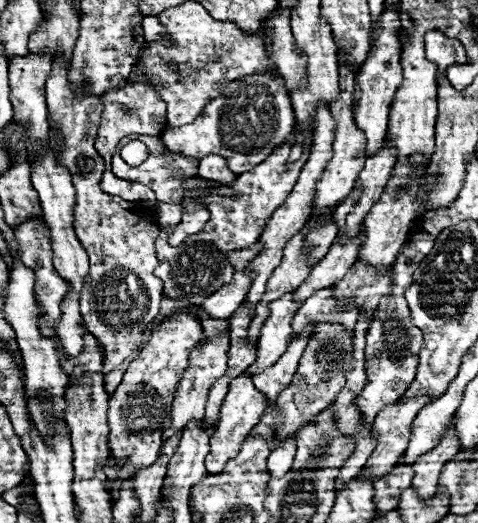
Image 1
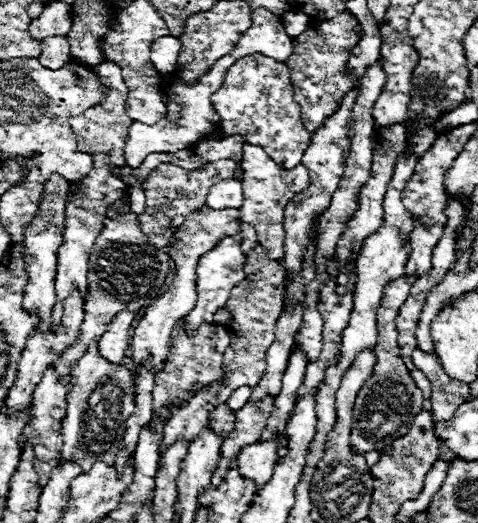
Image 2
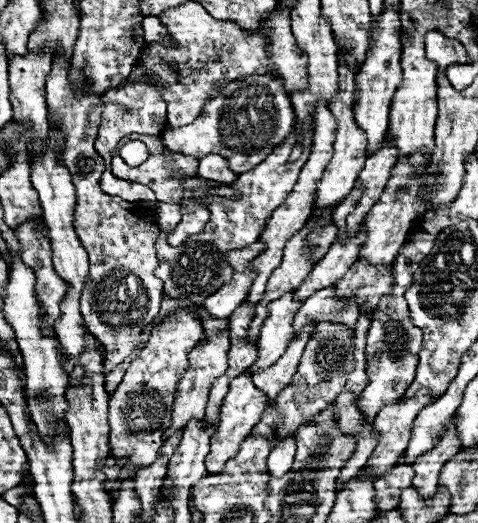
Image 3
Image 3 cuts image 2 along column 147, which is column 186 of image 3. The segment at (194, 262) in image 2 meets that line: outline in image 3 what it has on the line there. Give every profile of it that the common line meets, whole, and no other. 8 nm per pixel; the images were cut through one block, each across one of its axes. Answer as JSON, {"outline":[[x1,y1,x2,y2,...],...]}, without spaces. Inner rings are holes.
{"outline":[[176,310,168,314,150,334,150,340,142,348,140,356,130,364,116,392,110,396,108,408,108,446,116,460,126,460,116,480,120,486,128,476,136,474,142,468,148,468,162,444,162,432,172,424,172,400,178,388,178,382,188,368,190,350,202,340,202,324,198,314,190,310]]}

